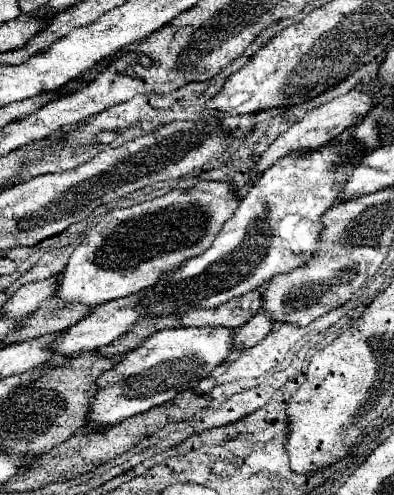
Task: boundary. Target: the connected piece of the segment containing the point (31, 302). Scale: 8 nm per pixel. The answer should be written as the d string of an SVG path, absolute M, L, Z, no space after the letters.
M51 276L51 278L39 280L39 282L25 284L13 294L9 304L5 304L3 312L9 312L9 316L31 314L41 306L41 302L51 300L55 296L57 286L59 286L59 276Z

